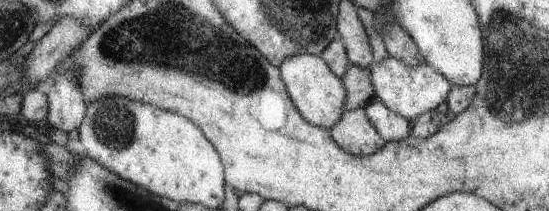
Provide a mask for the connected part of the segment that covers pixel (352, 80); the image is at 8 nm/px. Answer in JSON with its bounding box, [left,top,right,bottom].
[342,64,375,110]

